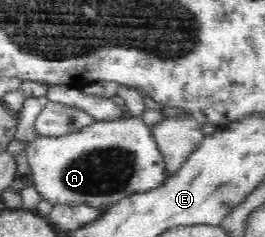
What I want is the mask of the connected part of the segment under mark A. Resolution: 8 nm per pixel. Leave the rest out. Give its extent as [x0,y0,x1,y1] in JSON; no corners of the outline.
[25,109,170,208]

